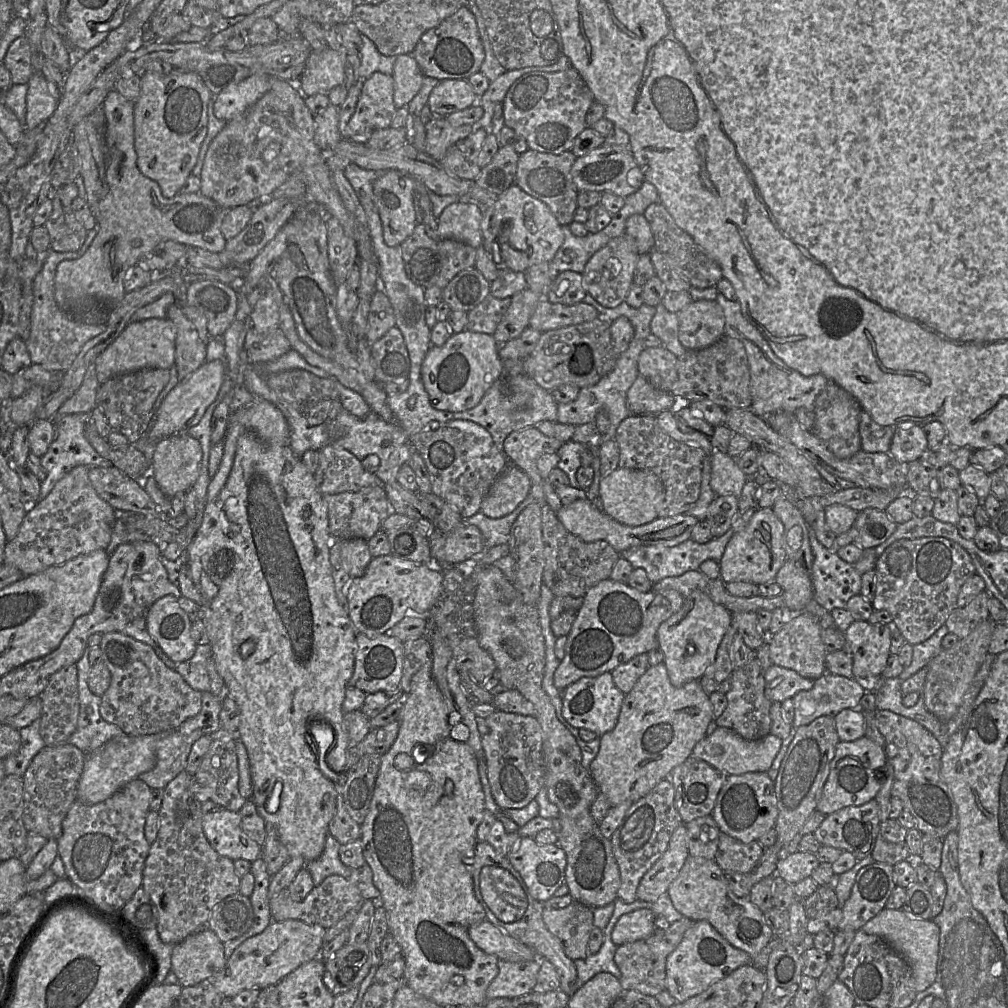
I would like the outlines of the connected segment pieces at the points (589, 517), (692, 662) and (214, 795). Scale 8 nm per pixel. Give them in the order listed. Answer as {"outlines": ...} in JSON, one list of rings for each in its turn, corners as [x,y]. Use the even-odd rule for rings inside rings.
{"outlines":[[[[587,498],[576,500],[568,505],[563,505],[555,513],[559,521],[570,533],[585,542],[595,542],[599,540],[606,541],[619,554],[635,546],[676,546],[690,539],[693,528],[699,522],[699,520],[694,516],[683,513],[667,518],[656,518],[655,520],[640,526],[628,526],[614,520],[604,511],[597,509],[597,507]]],[[[694,590],[684,599],[680,610],[662,622],[657,630],[657,645],[661,648],[670,682],[680,687],[699,680],[711,666],[718,647],[731,626],[732,614],[724,606],[713,602],[705,593]]],[[[213,740],[194,780],[209,790],[210,800],[233,812],[240,812],[247,799],[239,792],[239,764],[236,740]]]]}

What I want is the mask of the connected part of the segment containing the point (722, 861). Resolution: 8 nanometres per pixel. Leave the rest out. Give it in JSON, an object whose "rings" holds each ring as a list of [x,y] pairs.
{"rings":[[[721,832],[714,860],[724,873],[747,874],[763,855],[764,849],[759,841],[742,843]]]}

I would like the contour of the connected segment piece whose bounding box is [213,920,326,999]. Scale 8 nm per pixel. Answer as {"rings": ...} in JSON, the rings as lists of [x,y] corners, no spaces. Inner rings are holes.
{"rings":[[[300,920],[273,921],[262,933],[246,940],[227,960],[224,969],[213,979],[216,990],[228,999],[251,989],[263,990],[276,985],[303,963],[319,958],[326,929]]]}

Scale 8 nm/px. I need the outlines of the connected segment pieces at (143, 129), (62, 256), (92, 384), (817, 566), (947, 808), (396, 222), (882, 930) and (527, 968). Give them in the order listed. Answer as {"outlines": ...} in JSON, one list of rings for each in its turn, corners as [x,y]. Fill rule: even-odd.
{"outlines":[[[[173,69],[164,75],[147,71],[141,77],[140,96],[134,107],[137,166],[144,176],[158,183],[165,198],[178,195],[192,175],[207,136],[208,102],[213,96],[193,72]]],[[[97,227],[88,231],[82,247],[76,252],[50,250],[43,256],[40,272],[33,282],[34,302],[31,313],[30,335],[26,341],[32,364],[39,364],[53,372],[64,372],[72,365],[83,346],[106,330],[106,323],[86,324],[62,311],[55,299],[55,274],[57,266],[65,260],[76,260],[84,255],[97,235]]],[[[93,362],[77,391],[58,410],[58,416],[73,413],[90,414],[96,406],[96,395],[100,382],[97,378],[96,366]]],[[[812,528],[808,529],[809,542],[813,554],[813,564],[810,577],[813,585],[813,599],[831,612],[834,608],[846,608],[848,600],[861,593],[861,574],[853,564],[843,561],[835,550],[824,547],[816,538]]],[[[877,710],[876,720],[885,738],[887,761],[894,771],[892,797],[902,801],[904,809],[916,819],[916,829],[922,834],[944,839],[950,832],[957,831],[957,806],[940,774],[943,747],[939,741],[918,722],[890,710]]],[[[388,170],[380,173],[373,184],[384,242],[389,247],[400,246],[417,225],[413,204],[415,183],[405,173]]],[[[885,907],[861,929],[867,934],[884,939],[903,957],[912,969],[917,992],[927,989],[934,983],[937,976],[940,929],[932,919],[912,918],[902,909],[893,910]]],[[[498,959],[498,974],[486,990],[486,999],[515,999],[531,993],[540,969],[540,959],[509,962]]]]}

